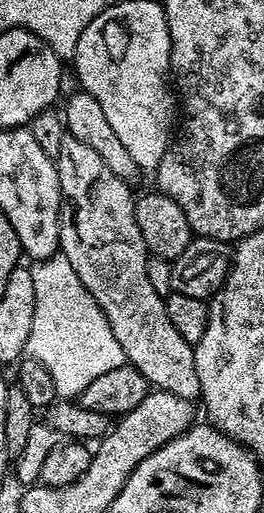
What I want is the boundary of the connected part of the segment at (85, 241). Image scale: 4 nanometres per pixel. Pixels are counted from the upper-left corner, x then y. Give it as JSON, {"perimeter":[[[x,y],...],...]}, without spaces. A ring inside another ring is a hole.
{"perimeter":[[[65,134],[62,138],[62,150],[58,150],[58,154],[54,157],[56,161],[56,169],[58,170],[58,186],[60,187],[60,252],[66,258],[66,262],[70,262],[70,266],[74,266],[74,274],[78,274],[78,278],[82,278],[82,286],[86,286],[86,290],[90,290],[90,294],[94,298],[94,302],[98,302],[98,306],[102,310],[102,314],[106,314],[106,322],[110,322],[110,330],[114,330],[114,338],[118,338],[118,346],[122,346],[124,358],[133,368],[138,369],[153,389],[161,392],[169,392],[170,394],[178,394],[180,398],[196,402],[200,400],[200,383],[198,382],[198,370],[196,369],[196,354],[193,345],[186,342],[186,338],[182,338],[182,334],[178,334],[178,330],[174,330],[170,318],[166,314],[166,306],[164,305],[165,297],[158,295],[154,290],[154,286],[150,286],[150,274],[146,274],[146,266],[149,262],[148,247],[146,242],[142,242],[142,230],[138,230],[138,222],[134,218],[134,192],[131,192],[129,181],[118,178],[118,174],[113,174],[107,168],[106,162],[102,162],[101,156],[90,150],[86,146],[82,146],[82,142],[78,142],[78,138]]]}

